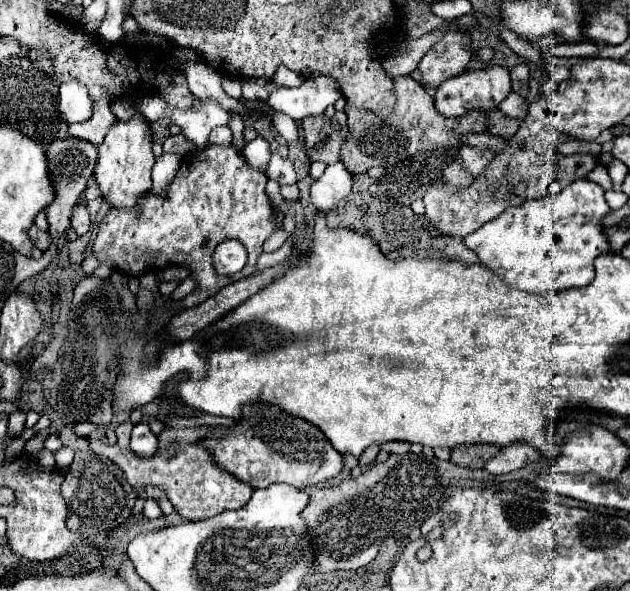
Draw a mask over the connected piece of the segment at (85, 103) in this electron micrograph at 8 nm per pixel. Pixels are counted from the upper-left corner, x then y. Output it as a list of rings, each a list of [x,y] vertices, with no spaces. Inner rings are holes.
[[[73,79],[65,81],[59,87],[59,111],[67,123],[80,123],[92,116],[93,101],[89,99],[87,87]]]

